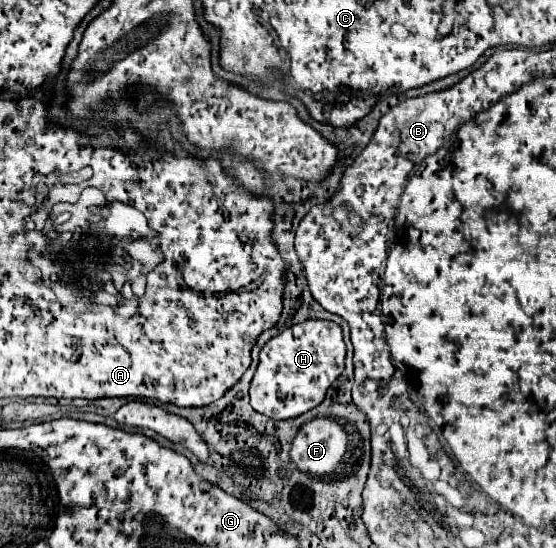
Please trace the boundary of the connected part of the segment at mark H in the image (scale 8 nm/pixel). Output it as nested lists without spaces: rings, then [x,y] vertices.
[[[304,320],[270,338],[260,350],[260,364],[250,384],[250,404],[272,420],[296,418],[316,408],[330,384],[344,370],[346,344],[338,324],[328,320]]]

